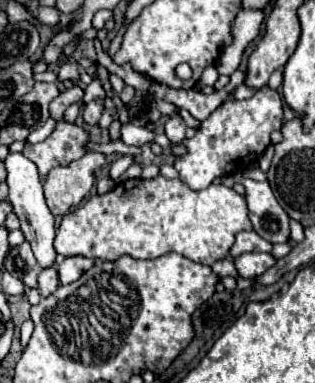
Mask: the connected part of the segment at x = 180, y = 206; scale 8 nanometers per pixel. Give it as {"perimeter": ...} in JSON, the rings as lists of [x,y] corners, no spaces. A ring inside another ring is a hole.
{"perimeter":[[[158,175],[148,181],[146,179],[124,181],[116,185],[114,191],[108,191],[106,195],[90,197],[84,205],[80,205],[78,209],[62,217],[54,247],[56,247],[56,253],[64,257],[82,255],[82,257],[94,257],[100,261],[102,259],[116,261],[122,255],[132,255],[134,259],[156,259],[164,253],[176,251],[196,263],[214,265],[216,261],[228,257],[238,231],[252,231],[252,223],[248,219],[244,197],[238,195],[234,189],[222,183],[212,183],[208,189],[192,191],[180,179],[166,179]]]}

